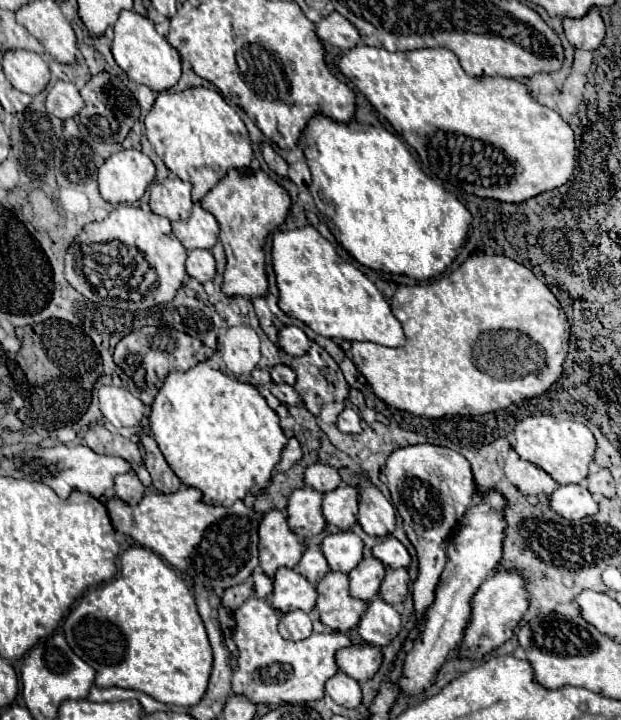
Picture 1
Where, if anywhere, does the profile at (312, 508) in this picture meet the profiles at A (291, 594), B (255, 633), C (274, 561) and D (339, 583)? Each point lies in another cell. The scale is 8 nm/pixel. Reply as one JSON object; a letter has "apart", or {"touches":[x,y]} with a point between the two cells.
{"A":"apart","B":"apart","C":{"touches":[290,528]},"D":"apart"}

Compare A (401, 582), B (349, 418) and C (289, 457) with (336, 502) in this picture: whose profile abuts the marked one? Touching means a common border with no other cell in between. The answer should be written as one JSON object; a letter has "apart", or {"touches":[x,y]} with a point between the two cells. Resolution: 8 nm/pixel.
{"A":"apart","B":"apart","C":"apart"}

